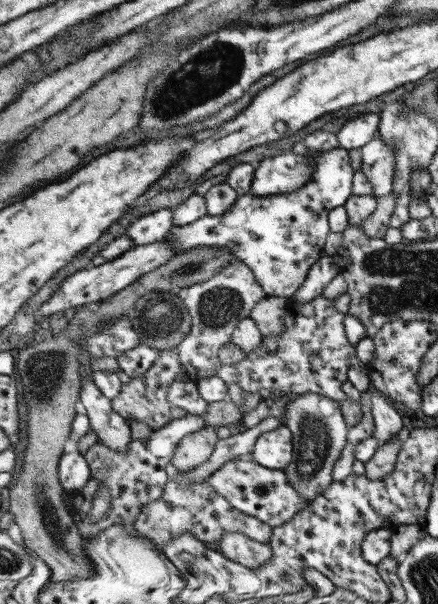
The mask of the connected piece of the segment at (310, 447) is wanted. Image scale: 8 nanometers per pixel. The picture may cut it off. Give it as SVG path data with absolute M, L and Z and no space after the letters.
M307 392L296 395L290 403L286 403L282 416L286 418L285 426L292 432L294 459L292 464L282 470L300 497L312 498L320 494L333 480L332 467L346 444L347 424L339 409L339 402L334 399Z

